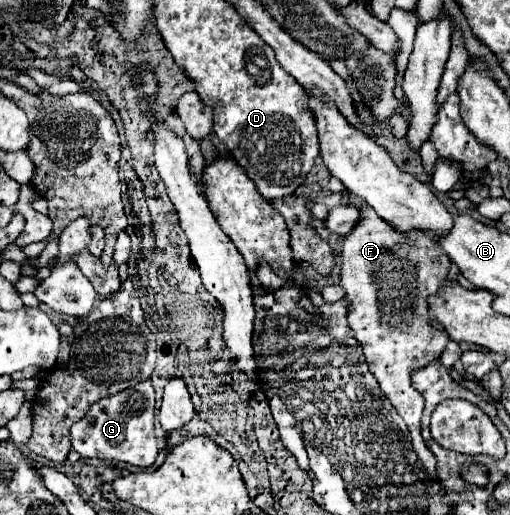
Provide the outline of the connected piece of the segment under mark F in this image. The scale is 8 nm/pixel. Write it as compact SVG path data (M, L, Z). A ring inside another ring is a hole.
M344 194L344 198L348 198L348 206L356 206L362 212L362 220L348 236L344 236L342 246L340 286L346 290L346 300L350 302L348 324L364 350L370 372L376 376L386 398L404 418L420 462L434 476L434 454L426 448L420 436L424 400L412 388L410 372L422 364L430 364L430 360L438 360L450 342L442 330L430 328L428 324L428 296L436 294L446 282L450 258L442 252L434 236L412 232L410 238L404 238L376 216L366 202L350 194Z

